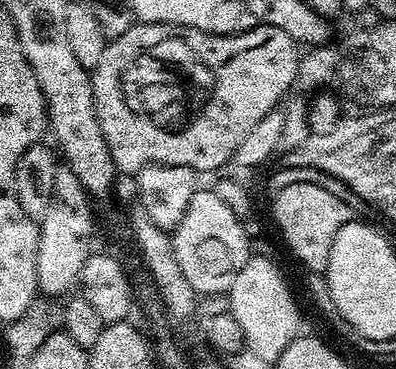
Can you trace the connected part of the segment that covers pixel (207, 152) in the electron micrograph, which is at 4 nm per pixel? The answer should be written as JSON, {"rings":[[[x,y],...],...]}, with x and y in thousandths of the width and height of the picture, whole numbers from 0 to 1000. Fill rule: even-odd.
{"rings":[[[348,60],[333,65],[323,76],[323,87],[313,87],[303,98],[275,106],[263,130],[263,152],[253,152],[253,173],[242,173],[227,206],[232,228],[232,260],[242,282],[242,314],[253,325],[253,347],[263,379],[273,390],[273,412],[288,436],[290,463],[308,461],[328,477],[346,474],[348,463],[369,450],[472,450],[503,466],[518,461],[551,461],[573,436],[588,431],[596,401],[606,401],[606,388],[616,382],[616,369],[626,369],[626,358],[636,358],[644,336],[657,336],[657,325],[667,325],[667,314],[677,314],[677,304],[687,304],[705,285],[702,276],[722,252],[730,249],[753,217],[753,171],[758,165],[758,125],[745,114],[737,98],[727,98],[727,87],[717,87],[694,70],[657,70],[649,81],[624,81],[616,92],[583,92],[563,98],[558,92],[528,92],[513,81],[495,76],[475,76],[472,70],[437,70],[434,65],[414,65],[412,60]],[[460,125],[470,133],[470,146],[480,154],[480,190],[490,198],[490,211],[500,222],[510,222],[510,247],[503,249],[503,276],[490,276],[482,287],[470,287],[460,298]]]}

